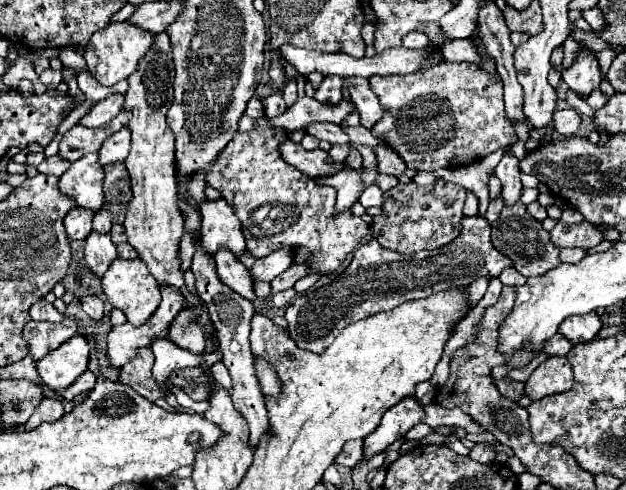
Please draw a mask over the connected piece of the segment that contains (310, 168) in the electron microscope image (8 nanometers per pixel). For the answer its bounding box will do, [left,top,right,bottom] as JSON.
[281,140,345,178]

